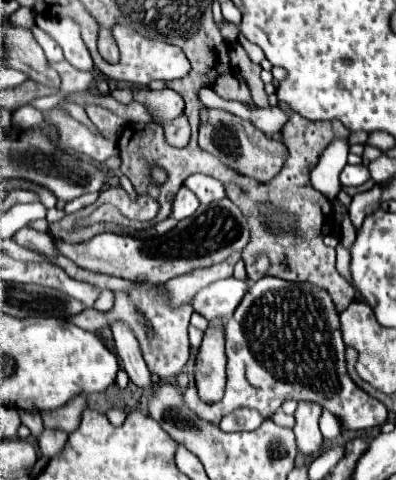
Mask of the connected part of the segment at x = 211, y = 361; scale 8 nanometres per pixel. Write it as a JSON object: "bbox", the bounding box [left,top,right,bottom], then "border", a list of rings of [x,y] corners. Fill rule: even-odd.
{"bbox":[195,328,225,404],"border":[[[207,328],[199,354],[195,358],[195,386],[205,404],[215,404],[225,392],[225,332]]]}

